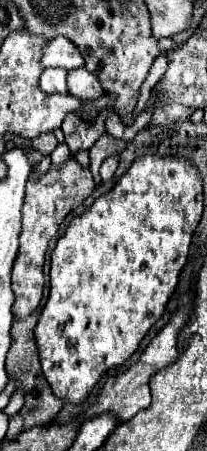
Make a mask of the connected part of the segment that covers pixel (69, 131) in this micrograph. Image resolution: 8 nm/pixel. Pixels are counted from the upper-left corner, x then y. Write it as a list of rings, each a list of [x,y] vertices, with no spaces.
[[[108,107],[101,112],[101,116],[97,118],[97,122],[85,124],[81,118],[75,118],[75,114],[65,116],[61,130],[65,134],[65,142],[69,146],[69,150],[75,154],[79,150],[89,150],[103,134],[105,134],[105,120],[111,114],[117,112],[113,107]]]

